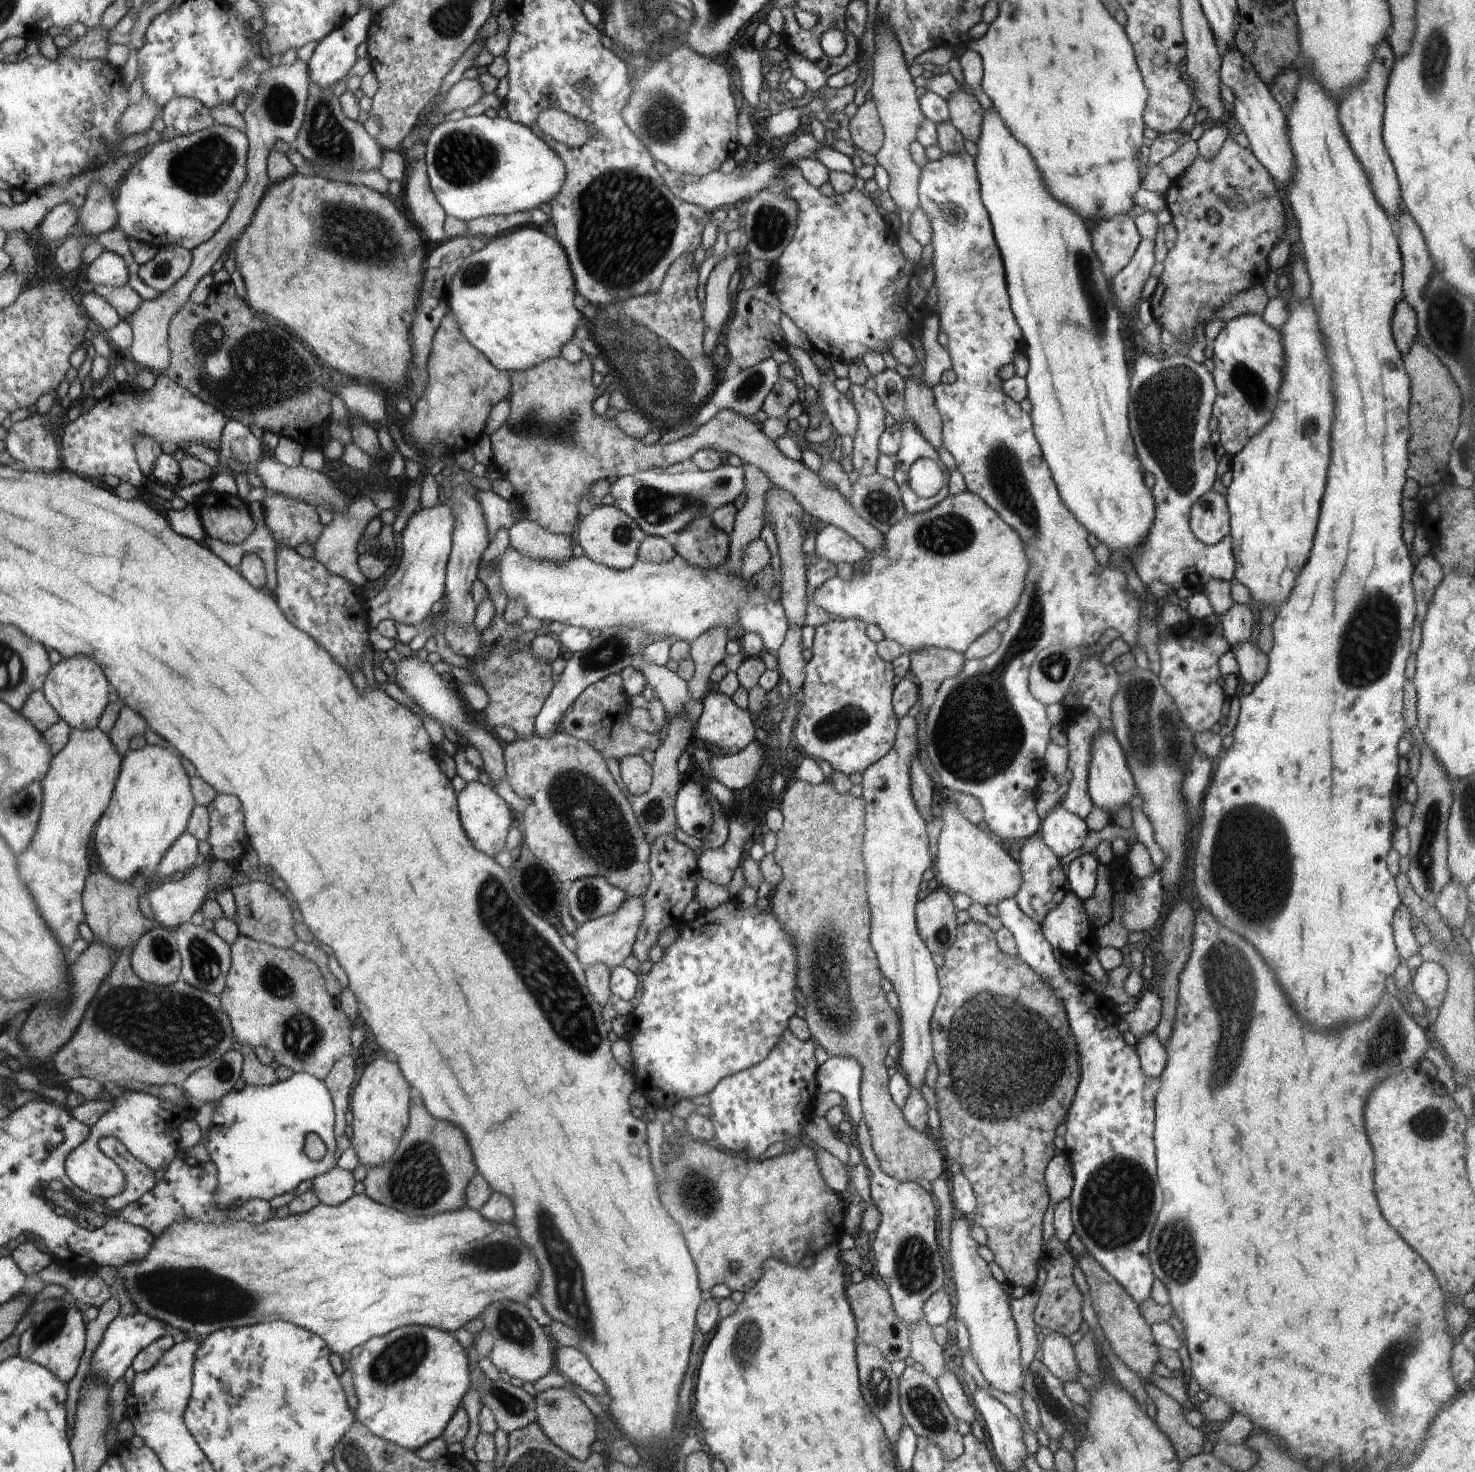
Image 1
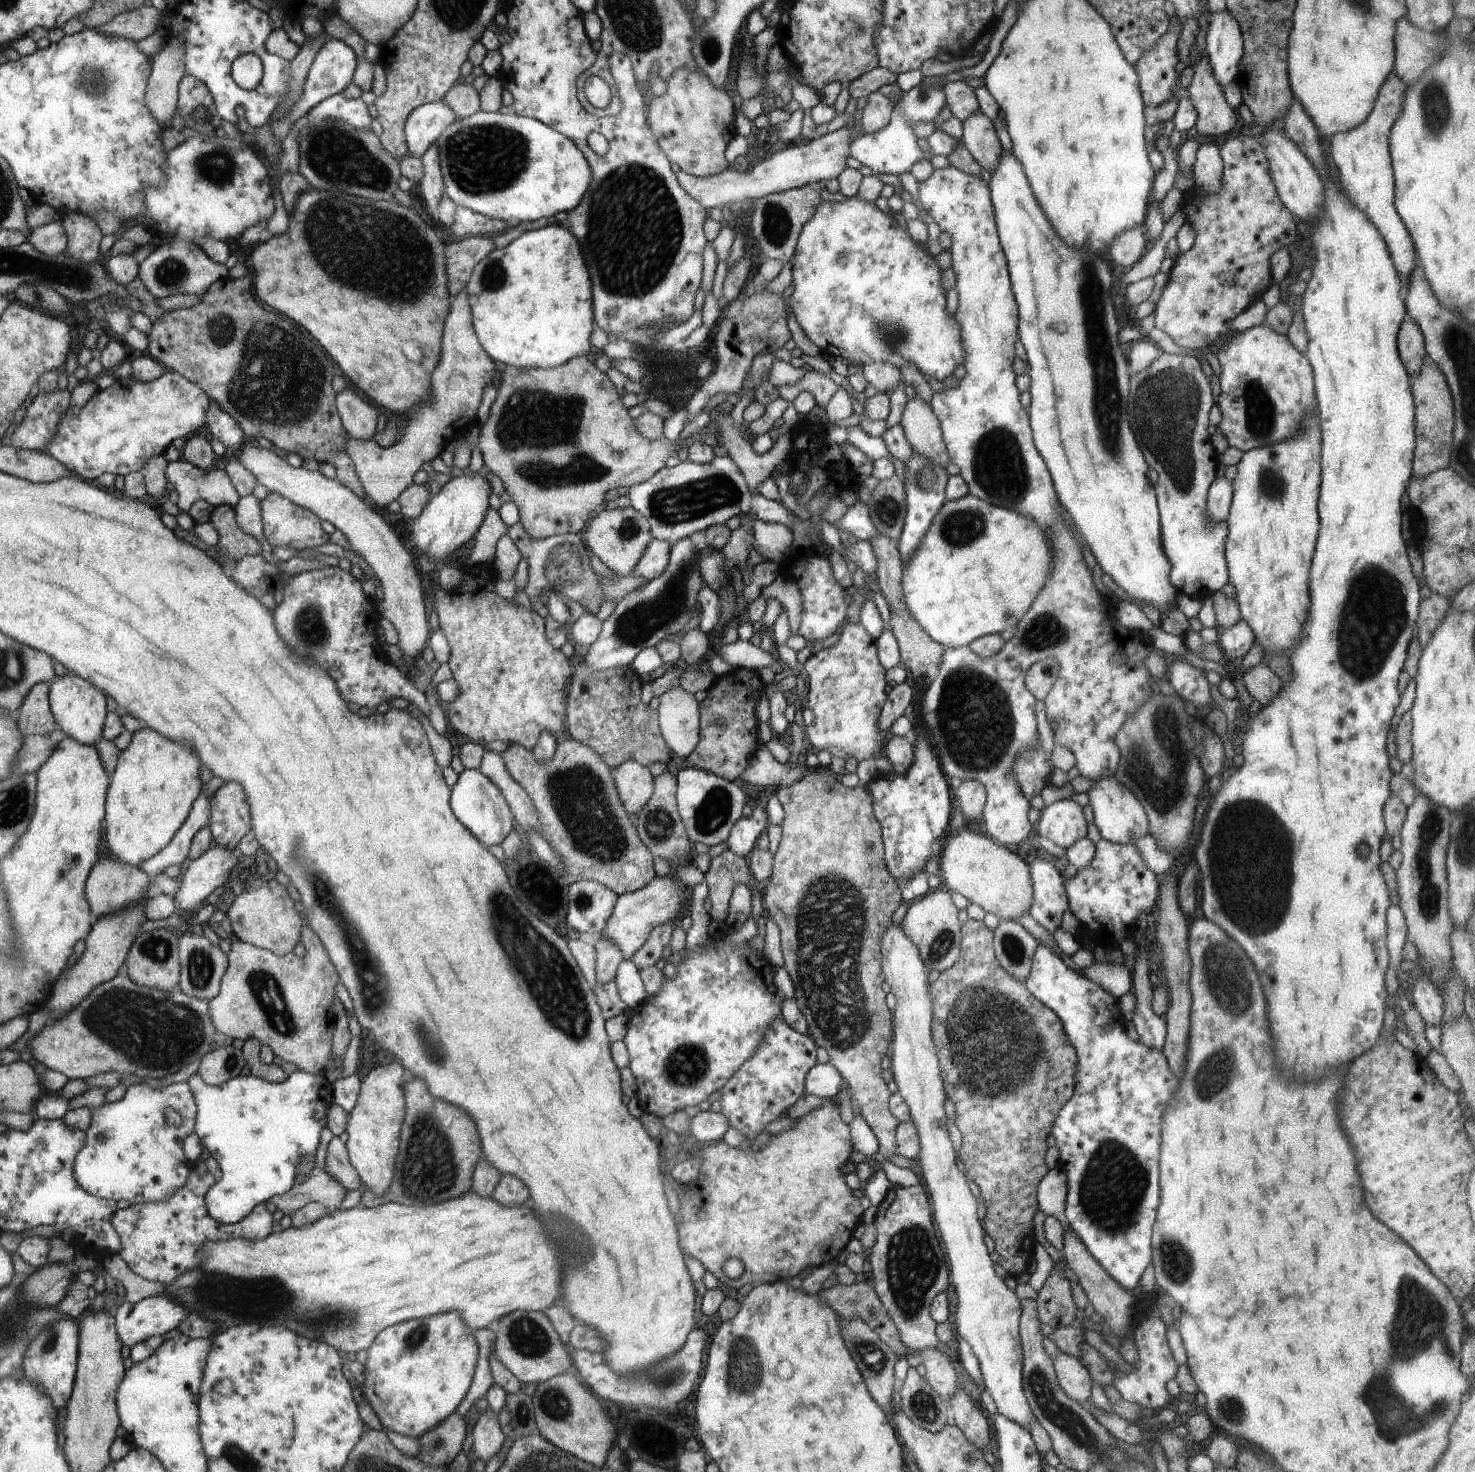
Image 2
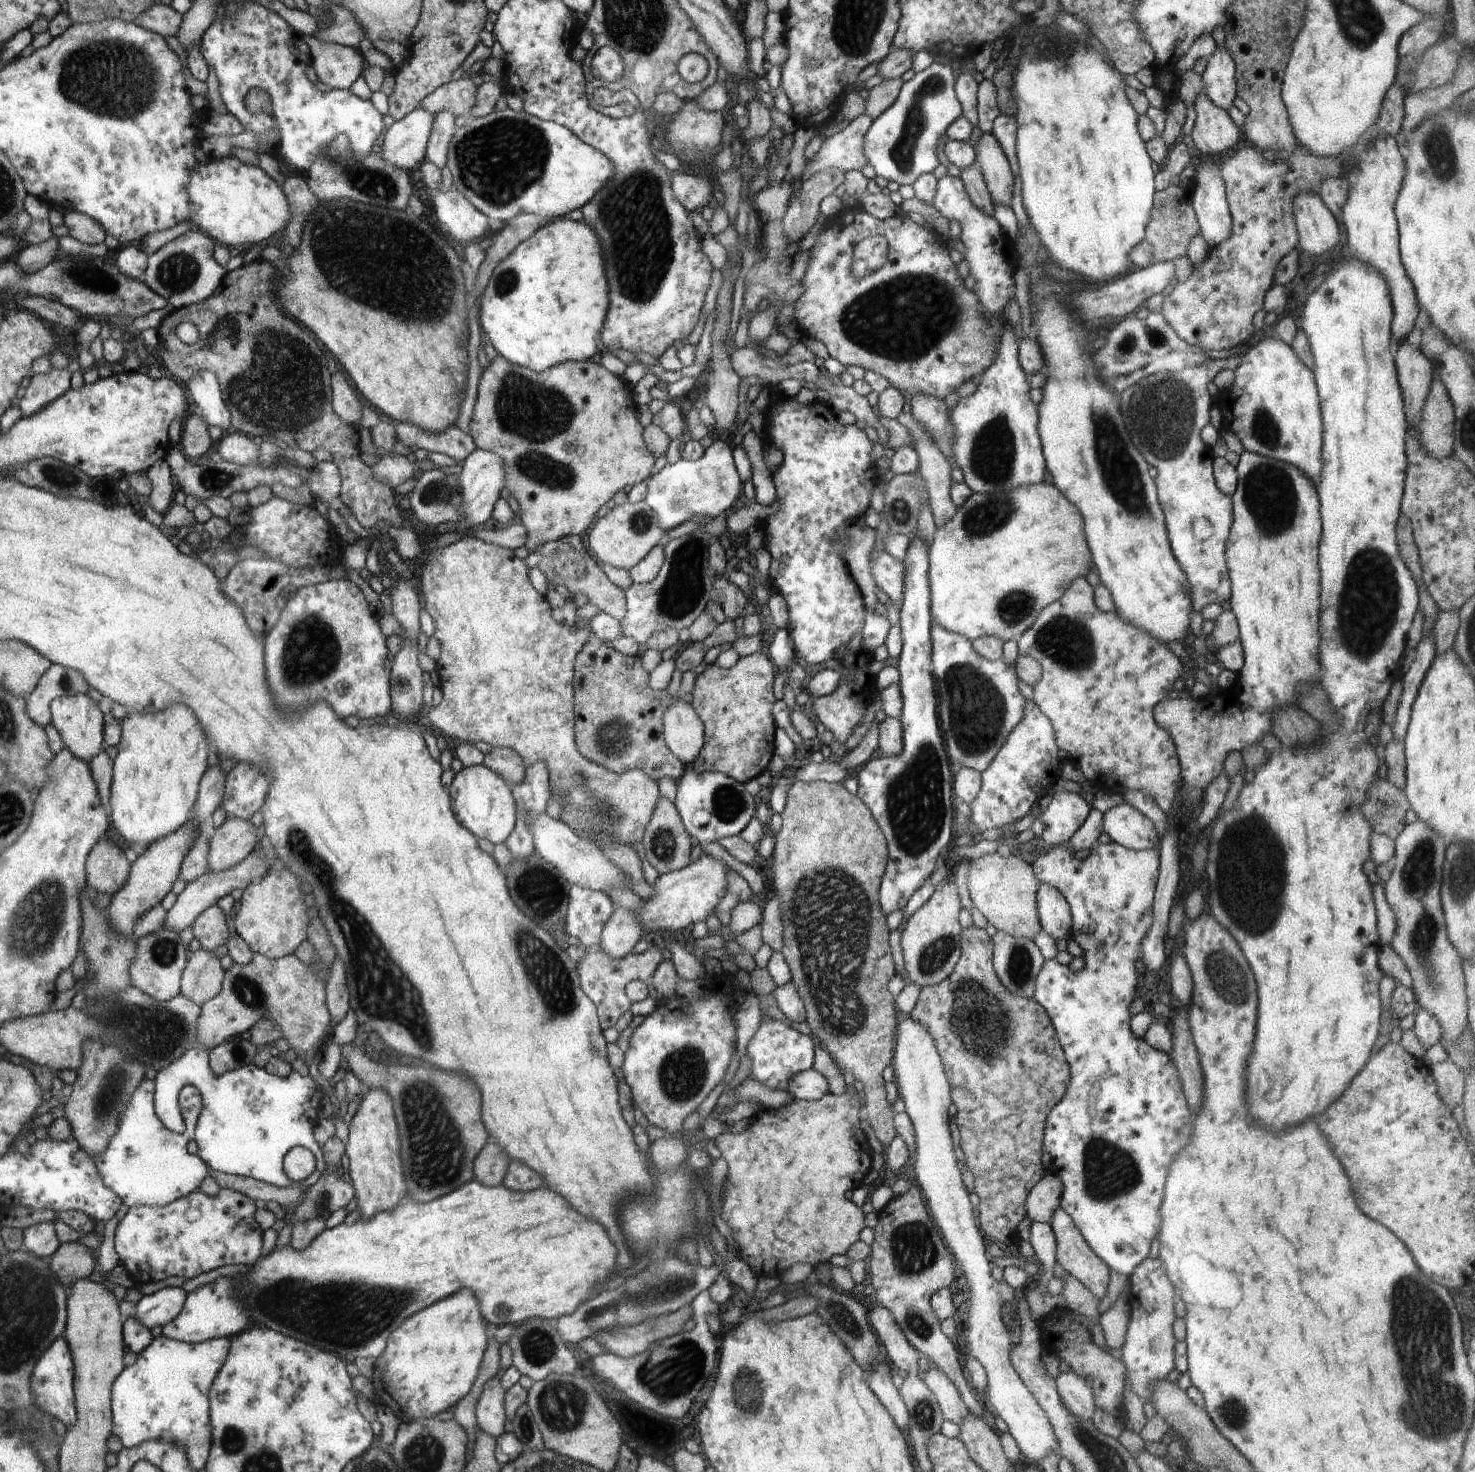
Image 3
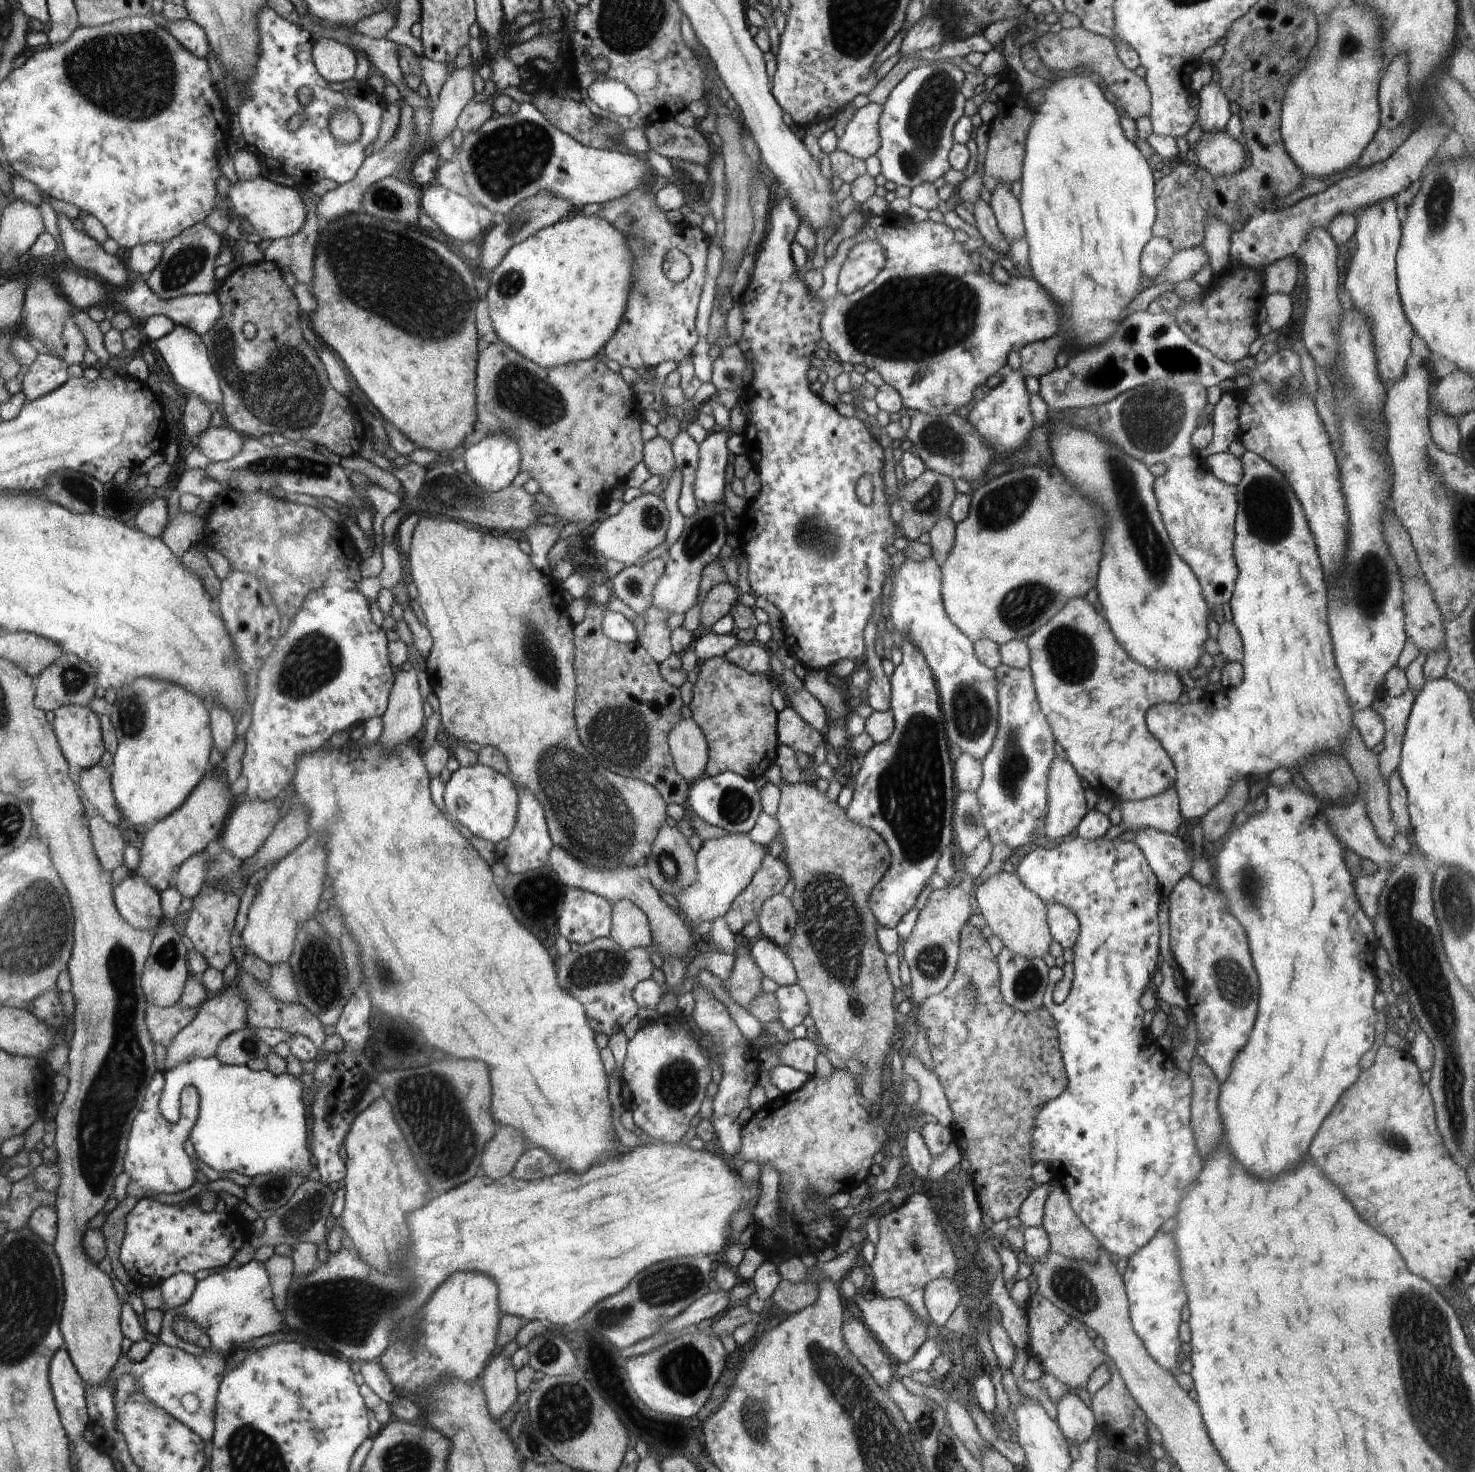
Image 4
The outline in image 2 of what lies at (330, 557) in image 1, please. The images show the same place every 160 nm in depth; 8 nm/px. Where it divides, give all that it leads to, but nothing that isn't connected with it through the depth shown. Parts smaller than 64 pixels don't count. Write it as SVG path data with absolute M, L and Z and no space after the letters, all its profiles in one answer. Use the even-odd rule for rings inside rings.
M462 289L452 298L441 340L441 355L431 376L431 398L418 405L417 414L410 420L399 443L382 447L374 439L349 438L345 451L355 466L366 494L378 510L387 506L413 483L414 474L424 462L440 456L445 444L463 436L470 428L478 427L477 414L485 386L492 384L495 364L477 339L469 305L469 292ZM458 420L458 428L454 422Z

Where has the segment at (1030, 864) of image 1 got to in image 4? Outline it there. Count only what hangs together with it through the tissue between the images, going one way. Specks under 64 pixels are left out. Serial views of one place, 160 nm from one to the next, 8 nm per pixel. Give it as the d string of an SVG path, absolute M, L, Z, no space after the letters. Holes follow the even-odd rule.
M1052 903L1046 906L1049 931L1053 940L1064 948L1072 949L1080 932L1076 915L1060 903Z

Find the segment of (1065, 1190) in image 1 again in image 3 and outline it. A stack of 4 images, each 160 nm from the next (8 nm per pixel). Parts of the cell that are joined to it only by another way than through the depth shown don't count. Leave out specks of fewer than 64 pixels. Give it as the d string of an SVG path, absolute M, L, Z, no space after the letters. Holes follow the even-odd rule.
M1053 1170L1046 1171L1043 1179L1028 1193L1025 1207L1027 1218L1033 1222L1048 1223L1053 1210L1059 1206L1063 1182Z

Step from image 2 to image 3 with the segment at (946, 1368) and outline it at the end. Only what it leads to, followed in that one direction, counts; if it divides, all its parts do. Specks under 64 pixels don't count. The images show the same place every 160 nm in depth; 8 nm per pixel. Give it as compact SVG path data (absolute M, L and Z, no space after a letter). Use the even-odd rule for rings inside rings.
M932 1366L925 1373L923 1381L936 1397L943 1417L960 1426L969 1415L969 1410L956 1385L936 1366Z

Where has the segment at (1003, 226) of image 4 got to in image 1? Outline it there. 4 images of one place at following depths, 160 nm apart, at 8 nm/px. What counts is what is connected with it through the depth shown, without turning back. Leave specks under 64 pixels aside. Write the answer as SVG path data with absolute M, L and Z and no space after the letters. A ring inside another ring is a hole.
M962 89L951 94L947 105L949 106L949 121L958 129L964 139L972 140L974 144L979 141L984 109L973 94Z

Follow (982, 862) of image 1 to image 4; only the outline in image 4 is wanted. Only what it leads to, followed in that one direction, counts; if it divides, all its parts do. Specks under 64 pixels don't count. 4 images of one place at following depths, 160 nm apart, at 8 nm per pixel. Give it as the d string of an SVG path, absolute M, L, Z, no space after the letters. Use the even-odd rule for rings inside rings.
M1001 871L991 876L975 891L975 898L987 925L994 936L1002 941L1003 948L1025 959L1042 959L1049 953L1053 941L1049 931L1047 906L1034 892L1022 884L1016 872Z

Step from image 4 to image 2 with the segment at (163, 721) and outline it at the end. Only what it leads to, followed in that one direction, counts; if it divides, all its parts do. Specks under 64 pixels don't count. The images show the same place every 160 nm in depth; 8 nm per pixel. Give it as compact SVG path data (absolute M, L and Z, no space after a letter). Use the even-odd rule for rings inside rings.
M144 726L133 732L129 746L118 755L118 762L109 778L105 798L106 842L118 861L137 867L166 848L179 828L186 822L193 802L202 788L200 781L200 760L190 748L175 743L157 730Z

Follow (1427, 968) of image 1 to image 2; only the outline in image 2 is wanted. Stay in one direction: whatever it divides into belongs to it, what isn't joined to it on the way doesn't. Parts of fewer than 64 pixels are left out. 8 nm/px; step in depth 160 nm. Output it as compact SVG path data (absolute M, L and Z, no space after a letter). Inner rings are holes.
M1427 979L1416 982L1412 990L1412 1002L1425 1026L1441 1024L1444 1005L1439 990Z

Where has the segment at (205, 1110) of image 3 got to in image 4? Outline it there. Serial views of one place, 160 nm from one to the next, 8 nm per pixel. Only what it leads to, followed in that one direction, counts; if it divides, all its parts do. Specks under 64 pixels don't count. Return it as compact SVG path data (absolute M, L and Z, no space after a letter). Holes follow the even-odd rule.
M213 1057L195 1058L182 1061L167 1073L164 1073L165 1085L158 1105L162 1116L176 1124L181 1115L181 1094L185 1086L194 1086L198 1091L200 1102L198 1118L189 1134L190 1144L194 1146L197 1158L211 1166L216 1172L237 1172L247 1177L262 1173L277 1173L294 1171L306 1176L310 1169L314 1169L311 1152L306 1148L308 1140L308 1079L295 1077L284 1073L275 1075L268 1069L253 1071L246 1065L227 1065Z

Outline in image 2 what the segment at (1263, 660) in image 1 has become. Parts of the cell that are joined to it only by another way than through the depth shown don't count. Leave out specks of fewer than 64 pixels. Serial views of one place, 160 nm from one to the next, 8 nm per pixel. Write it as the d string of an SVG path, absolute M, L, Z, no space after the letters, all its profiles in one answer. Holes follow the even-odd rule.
M1264 662L1242 673L1242 682L1250 696L1262 705L1270 704L1270 700L1282 692L1282 680Z

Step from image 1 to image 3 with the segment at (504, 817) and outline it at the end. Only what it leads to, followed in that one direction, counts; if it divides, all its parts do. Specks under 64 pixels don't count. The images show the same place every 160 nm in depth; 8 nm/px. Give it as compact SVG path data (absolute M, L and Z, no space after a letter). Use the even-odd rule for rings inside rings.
M483 764L463 767L449 787L446 788L451 808L457 821L477 838L486 838L496 846L504 844L514 830L517 812L516 803L507 783L500 775Z

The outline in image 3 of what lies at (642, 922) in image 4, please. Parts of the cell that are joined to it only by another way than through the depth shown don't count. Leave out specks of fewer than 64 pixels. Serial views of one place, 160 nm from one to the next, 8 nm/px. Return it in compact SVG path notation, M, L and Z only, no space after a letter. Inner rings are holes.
M616 905L601 932L599 946L611 959L624 959L631 955L642 935L643 926L635 912Z

